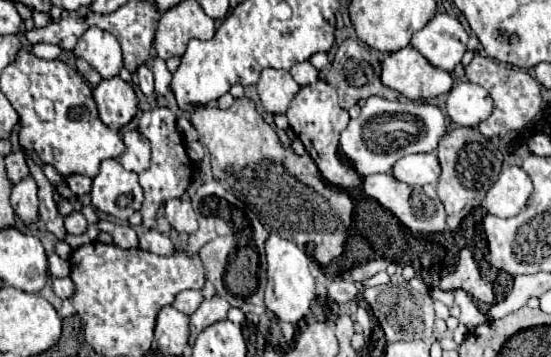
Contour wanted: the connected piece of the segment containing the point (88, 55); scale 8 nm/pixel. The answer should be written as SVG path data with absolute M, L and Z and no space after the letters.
M90 27L72 49L74 57L84 59L90 67L94 67L104 79L118 75L122 67L122 49L116 37L98 27Z

